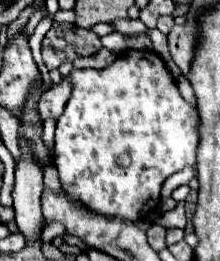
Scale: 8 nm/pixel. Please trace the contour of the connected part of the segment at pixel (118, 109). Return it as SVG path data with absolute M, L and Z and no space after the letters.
M126 50L116 58L114 64L110 64L108 68L102 68L102 70L96 70L96 68L76 70L74 68L70 72L70 82L72 82L72 94L70 94L70 100L66 104L64 114L60 116L60 120L56 124L56 138L54 138L54 142L56 142L54 144L54 166L58 168L62 188L66 190L66 194L70 194L70 198L78 198L78 202L82 202L82 206L86 206L88 210L94 210L96 214L106 214L110 218L120 216L120 218L128 218L128 220L130 218L134 218L134 220L148 218L158 208L160 188L162 188L164 180L188 164L196 166L196 150L198 150L198 114L196 114L196 108L190 106L182 98L172 74L164 66L164 60L154 50Z

